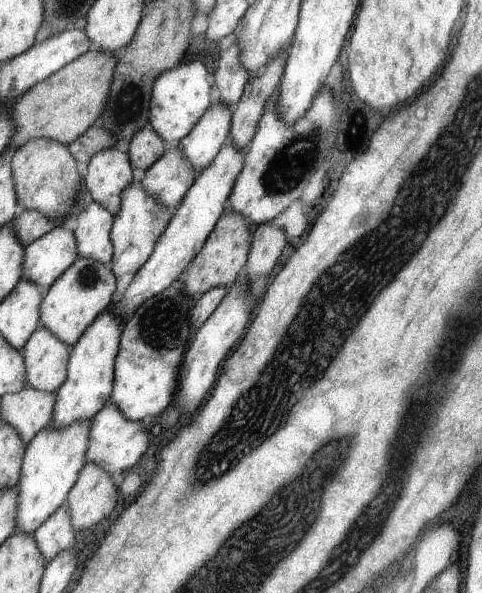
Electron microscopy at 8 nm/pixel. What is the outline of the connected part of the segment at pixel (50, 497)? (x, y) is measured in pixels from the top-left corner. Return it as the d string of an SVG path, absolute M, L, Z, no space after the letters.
M79 420L67 429L53 429L49 426L26 445L25 460L21 466L21 480L18 489L18 527L19 533L33 535L37 527L45 523L61 505L66 503L71 489L85 467L86 451L90 441L91 420Z

